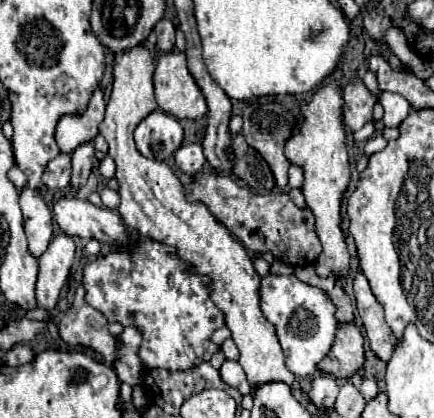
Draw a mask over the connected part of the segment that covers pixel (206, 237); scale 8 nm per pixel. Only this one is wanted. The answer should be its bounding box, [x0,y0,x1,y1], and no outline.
[99,46,293,388]

